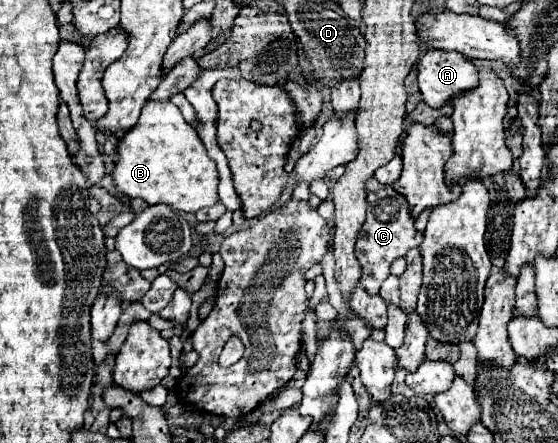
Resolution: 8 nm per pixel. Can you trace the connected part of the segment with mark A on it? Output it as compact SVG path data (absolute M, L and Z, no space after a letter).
M429 50L417 64L419 90L431 108L441 108L455 96L479 86L477 66L463 54Z

